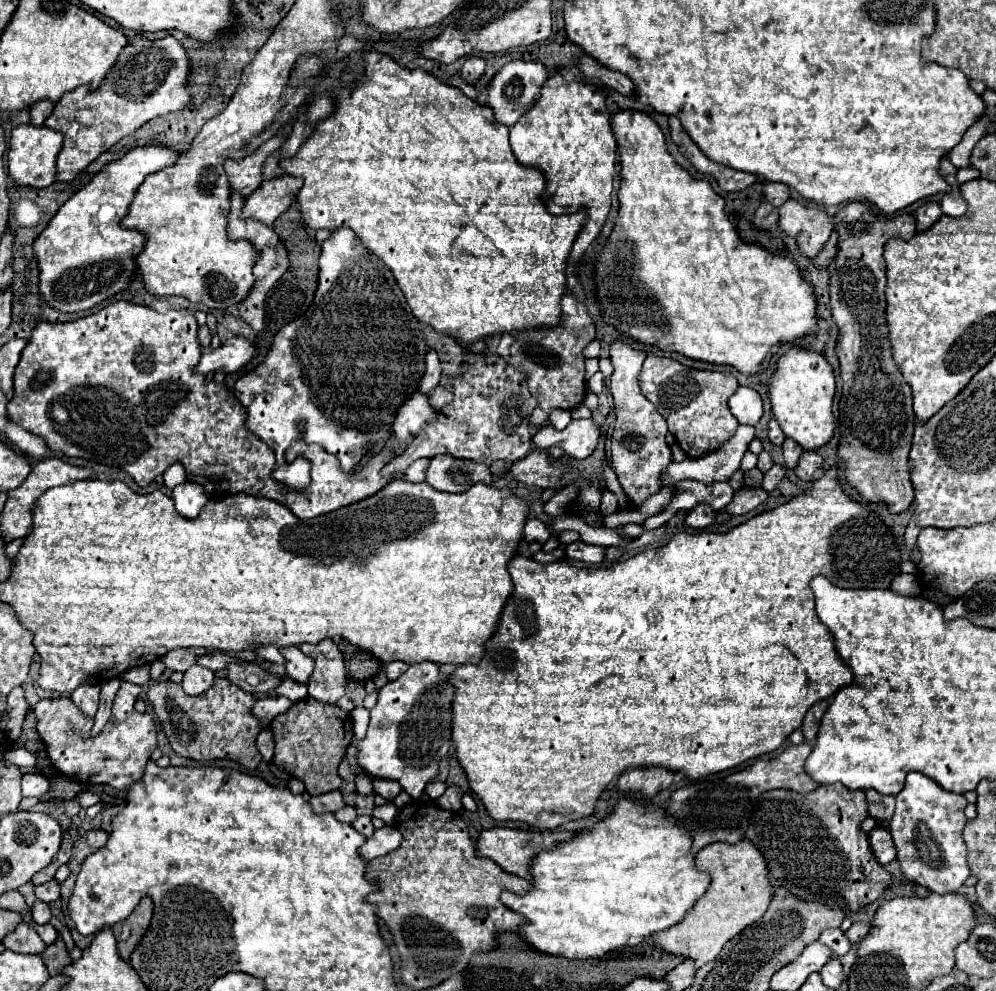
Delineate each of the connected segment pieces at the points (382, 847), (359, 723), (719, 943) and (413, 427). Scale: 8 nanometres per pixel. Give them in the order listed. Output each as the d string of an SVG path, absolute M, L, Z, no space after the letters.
M384 825L382 829L376 829L372 837L364 841L364 845L358 849L360 857L366 861L372 861L376 857L382 857L390 851L394 851L400 845L402 837L396 829L390 829L390 825Z
M356 707L356 709L350 713L350 717L352 717L352 723L354 723L354 739L356 739L356 741L364 739L364 731L366 731L368 721L370 721L370 711L364 709L364 707Z
M742 839L734 845L710 843L698 853L696 865L700 867L700 871L708 871L712 877L708 891L688 913L688 919L684 919L684 923L678 923L668 931L660 931L660 935L652 935L652 943L662 947L664 951L672 951L674 955L688 955L688 959L692 959L696 967L702 967L720 955L726 941L730 941L734 935L738 935L742 929L746 929L766 913L774 889L770 883L768 865L760 849L748 839Z
M414 391L398 409L392 421L392 431L398 437L400 443L408 445L420 431L420 427L424 427L424 423L428 423L428 419L432 419L434 409L428 403L428 397L420 391Z

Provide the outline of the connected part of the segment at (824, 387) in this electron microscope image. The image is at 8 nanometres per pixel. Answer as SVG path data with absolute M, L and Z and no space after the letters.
M792 347L780 357L770 379L770 403L776 421L786 437L792 437L802 449L814 451L824 447L836 429L832 415L832 399L836 393L836 379L830 363L820 353Z

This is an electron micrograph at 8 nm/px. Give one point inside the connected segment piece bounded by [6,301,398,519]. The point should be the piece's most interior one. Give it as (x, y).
(119, 387)

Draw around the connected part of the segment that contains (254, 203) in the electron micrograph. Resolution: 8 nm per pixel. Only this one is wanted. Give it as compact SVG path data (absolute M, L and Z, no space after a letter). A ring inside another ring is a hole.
M280 175L276 179L264 181L258 191L246 197L244 217L272 225L272 221L296 201L300 187L302 179L296 179L292 175Z

